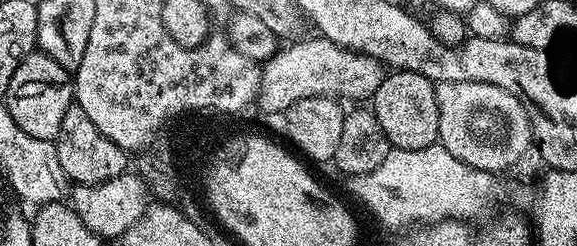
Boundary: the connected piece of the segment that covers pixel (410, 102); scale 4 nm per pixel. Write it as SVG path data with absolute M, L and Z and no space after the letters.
M396 69L387 72L386 78L376 87L372 98L372 112L384 127L384 135L389 139L395 149L403 149L405 153L420 151L420 147L439 144L438 132L440 131L440 111L436 103L435 82L429 81L424 75L407 69Z

